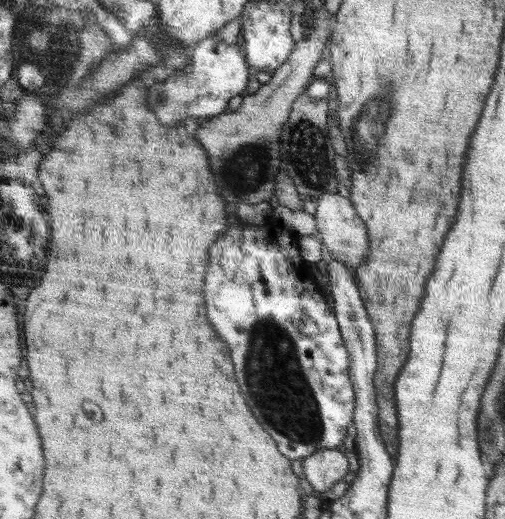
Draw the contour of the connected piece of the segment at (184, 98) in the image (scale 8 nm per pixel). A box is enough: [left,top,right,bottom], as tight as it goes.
[151,36,249,126]

